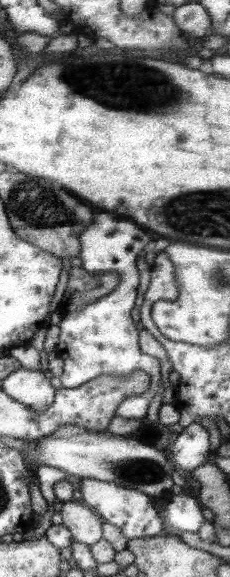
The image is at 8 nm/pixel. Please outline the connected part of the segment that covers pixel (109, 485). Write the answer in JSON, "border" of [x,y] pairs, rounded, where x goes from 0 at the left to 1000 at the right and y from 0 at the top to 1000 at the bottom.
{"border":[[[357,832],[357,873],[391,877],[400,884],[417,884],[470,908],[504,912],[539,932],[565,939],[565,936],[600,936],[600,932],[670,932],[696,919],[704,919],[704,908],[696,908],[696,898],[678,894],[678,884],[661,880],[643,856],[617,856],[600,849],[548,849],[530,846],[522,839],[504,835],[478,835],[478,832]]]}

